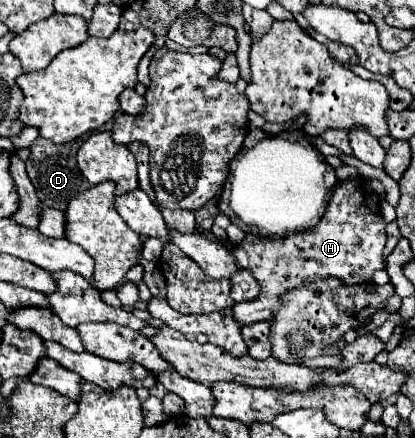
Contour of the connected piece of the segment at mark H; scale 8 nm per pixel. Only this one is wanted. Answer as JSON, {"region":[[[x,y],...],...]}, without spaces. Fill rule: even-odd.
{"region":[[[365,178],[345,180],[333,190],[329,210],[325,218],[305,234],[293,234],[285,240],[265,240],[247,234],[233,250],[237,264],[253,274],[261,286],[261,298],[253,302],[241,302],[233,306],[233,316],[239,326],[247,326],[259,320],[271,320],[273,310],[285,290],[299,286],[305,280],[337,276],[349,284],[363,284],[373,278],[373,272],[383,270],[383,250],[387,242],[385,220],[379,208],[379,196],[373,192]]]}

